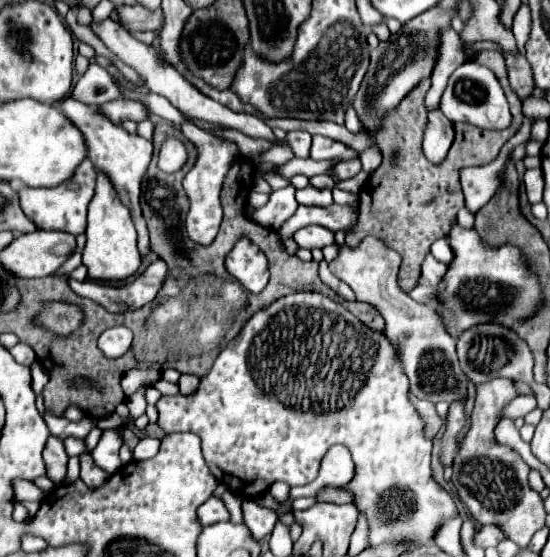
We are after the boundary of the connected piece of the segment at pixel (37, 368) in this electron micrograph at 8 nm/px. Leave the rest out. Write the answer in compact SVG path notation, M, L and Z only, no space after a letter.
M37 360L31 364L31 372L33 372L33 390L35 390L35 394L41 394L45 384L49 382L49 376L47 376L47 372L41 368L41 364Z

